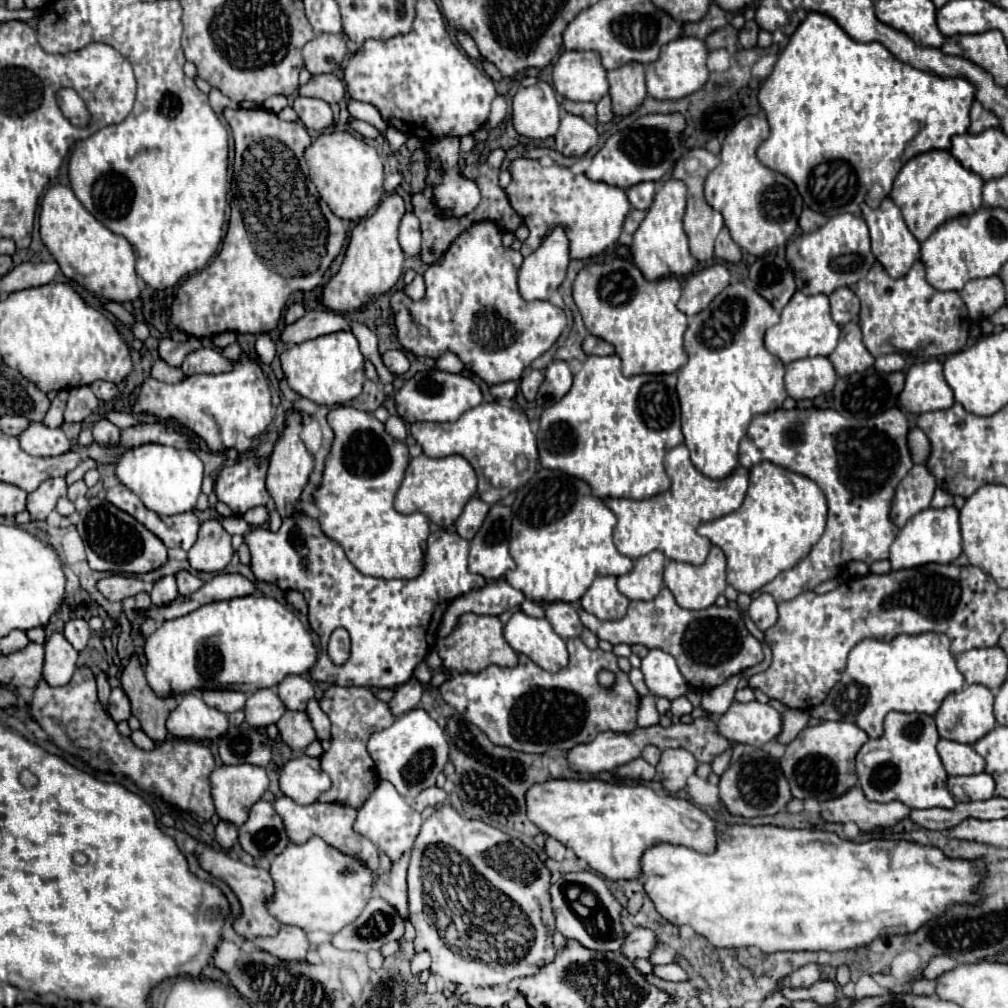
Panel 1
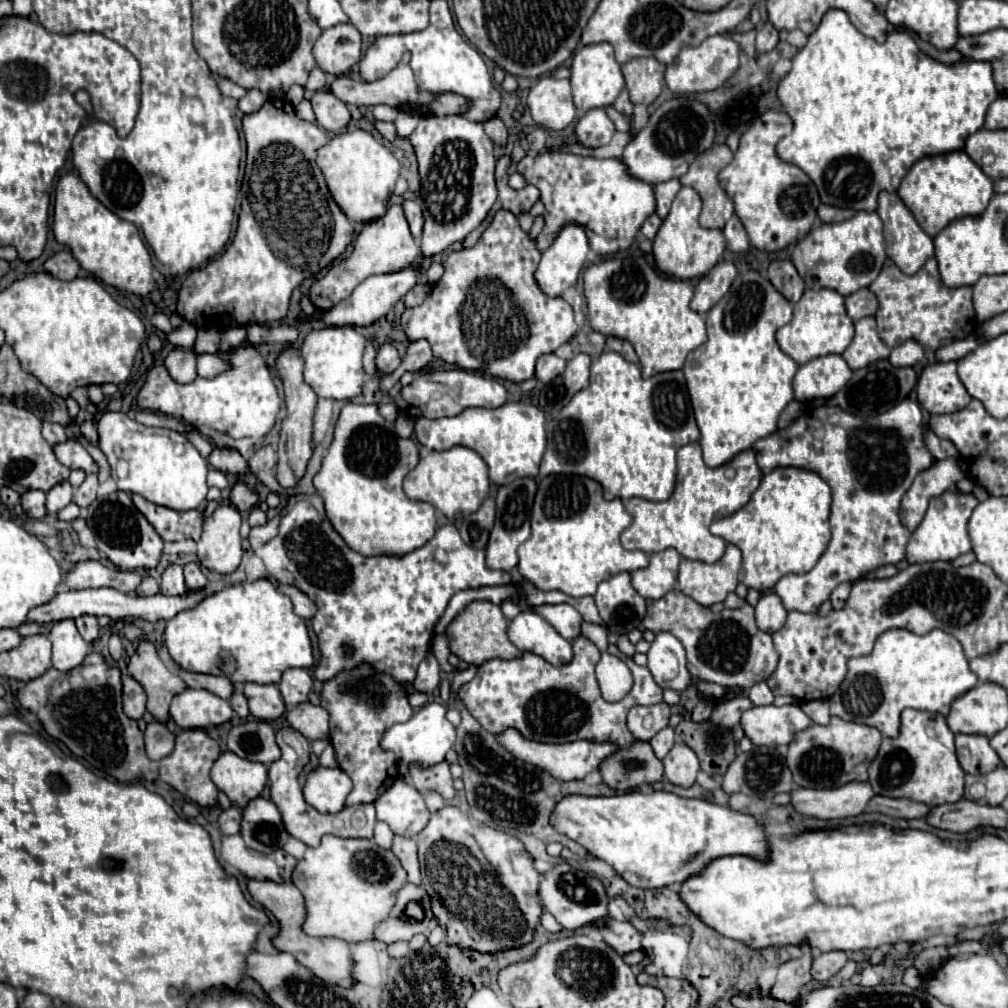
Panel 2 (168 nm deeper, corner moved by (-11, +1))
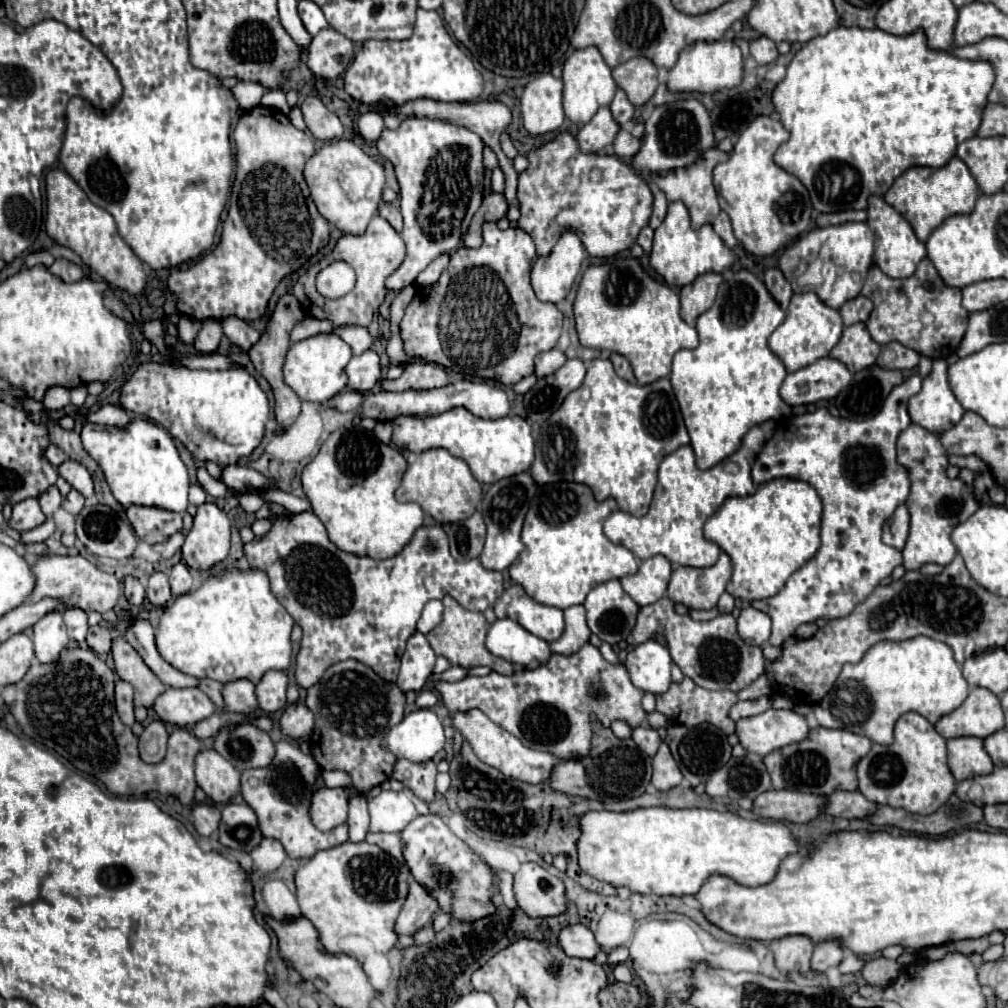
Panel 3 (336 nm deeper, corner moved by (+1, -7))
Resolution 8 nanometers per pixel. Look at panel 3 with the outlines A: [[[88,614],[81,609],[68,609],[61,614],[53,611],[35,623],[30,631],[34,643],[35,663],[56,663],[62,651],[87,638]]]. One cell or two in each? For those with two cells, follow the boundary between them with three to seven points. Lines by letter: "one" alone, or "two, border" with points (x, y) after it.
A: two, border (63, 614), (65, 631), (72, 643)

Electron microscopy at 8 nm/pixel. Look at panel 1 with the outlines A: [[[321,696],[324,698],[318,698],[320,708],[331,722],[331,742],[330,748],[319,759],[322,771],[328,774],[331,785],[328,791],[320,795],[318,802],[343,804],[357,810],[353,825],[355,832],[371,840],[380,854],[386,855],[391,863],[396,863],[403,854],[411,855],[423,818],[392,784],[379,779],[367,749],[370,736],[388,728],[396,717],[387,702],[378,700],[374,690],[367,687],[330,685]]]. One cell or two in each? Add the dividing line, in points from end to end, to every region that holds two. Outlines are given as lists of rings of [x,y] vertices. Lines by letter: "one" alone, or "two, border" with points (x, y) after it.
A: two, border (379, 779), (370, 795), (357, 810)

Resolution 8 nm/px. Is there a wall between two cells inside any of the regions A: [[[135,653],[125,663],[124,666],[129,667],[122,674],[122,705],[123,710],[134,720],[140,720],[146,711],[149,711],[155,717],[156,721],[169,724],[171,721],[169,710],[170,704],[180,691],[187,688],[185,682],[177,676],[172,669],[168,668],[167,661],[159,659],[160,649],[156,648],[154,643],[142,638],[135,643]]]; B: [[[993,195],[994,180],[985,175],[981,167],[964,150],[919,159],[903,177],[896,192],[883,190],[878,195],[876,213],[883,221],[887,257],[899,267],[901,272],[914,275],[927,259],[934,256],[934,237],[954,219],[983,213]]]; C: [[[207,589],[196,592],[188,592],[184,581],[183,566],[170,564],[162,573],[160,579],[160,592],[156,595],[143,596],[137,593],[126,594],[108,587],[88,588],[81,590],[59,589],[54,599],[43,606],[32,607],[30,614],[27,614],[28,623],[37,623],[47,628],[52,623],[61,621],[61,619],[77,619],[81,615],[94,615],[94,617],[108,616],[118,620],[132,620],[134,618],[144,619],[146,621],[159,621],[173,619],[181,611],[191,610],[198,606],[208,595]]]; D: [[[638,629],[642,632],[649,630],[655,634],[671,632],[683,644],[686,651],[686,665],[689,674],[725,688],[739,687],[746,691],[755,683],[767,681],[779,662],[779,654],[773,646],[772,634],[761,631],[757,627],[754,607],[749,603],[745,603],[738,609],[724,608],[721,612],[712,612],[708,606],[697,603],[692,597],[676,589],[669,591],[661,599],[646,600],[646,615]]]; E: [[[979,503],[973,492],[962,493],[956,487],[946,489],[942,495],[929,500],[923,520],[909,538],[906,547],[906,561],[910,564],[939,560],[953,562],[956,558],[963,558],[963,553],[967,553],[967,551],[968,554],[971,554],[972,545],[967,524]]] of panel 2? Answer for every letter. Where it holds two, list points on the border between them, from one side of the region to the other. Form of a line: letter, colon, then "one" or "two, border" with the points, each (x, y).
A: two, border (126, 672), (143, 688), (147, 698), (145, 702), (146, 710)
B: two, border (896, 191), (896, 194), (909, 209), (916, 222), (933, 238)
C: two, border (159, 592), (165, 595), (183, 595), (187, 592)
D: one
E: one

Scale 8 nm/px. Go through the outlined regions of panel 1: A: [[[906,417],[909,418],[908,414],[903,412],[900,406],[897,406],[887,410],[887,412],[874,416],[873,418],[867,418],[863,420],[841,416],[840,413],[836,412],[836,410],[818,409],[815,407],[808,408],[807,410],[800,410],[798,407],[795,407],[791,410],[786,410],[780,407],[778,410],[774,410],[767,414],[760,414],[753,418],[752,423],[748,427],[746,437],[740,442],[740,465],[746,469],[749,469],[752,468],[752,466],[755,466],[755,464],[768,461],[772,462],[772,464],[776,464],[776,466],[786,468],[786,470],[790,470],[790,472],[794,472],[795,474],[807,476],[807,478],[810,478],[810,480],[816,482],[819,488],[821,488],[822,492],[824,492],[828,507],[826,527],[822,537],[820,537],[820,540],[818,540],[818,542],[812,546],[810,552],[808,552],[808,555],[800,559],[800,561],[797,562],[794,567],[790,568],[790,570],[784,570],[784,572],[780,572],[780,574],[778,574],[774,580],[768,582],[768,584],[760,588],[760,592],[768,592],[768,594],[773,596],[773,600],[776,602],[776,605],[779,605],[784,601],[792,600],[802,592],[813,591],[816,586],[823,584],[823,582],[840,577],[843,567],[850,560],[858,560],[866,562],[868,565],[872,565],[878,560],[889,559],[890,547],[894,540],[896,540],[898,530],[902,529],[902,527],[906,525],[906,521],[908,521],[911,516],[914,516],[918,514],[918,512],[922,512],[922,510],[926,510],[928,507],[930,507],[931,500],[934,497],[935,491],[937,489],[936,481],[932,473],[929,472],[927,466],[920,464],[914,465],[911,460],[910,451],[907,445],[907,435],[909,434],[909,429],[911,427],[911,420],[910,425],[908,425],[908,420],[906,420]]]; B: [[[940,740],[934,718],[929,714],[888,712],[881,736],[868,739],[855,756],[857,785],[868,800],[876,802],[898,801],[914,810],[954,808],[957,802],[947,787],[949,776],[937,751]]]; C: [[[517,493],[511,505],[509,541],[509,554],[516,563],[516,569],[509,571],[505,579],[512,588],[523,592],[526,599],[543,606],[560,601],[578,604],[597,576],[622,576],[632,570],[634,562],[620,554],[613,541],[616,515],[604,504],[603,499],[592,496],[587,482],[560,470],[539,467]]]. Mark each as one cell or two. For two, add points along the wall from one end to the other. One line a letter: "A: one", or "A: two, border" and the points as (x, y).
A: two, border (914, 465), (897, 483), (891, 499), (890, 510), (887, 514), (898, 529)
B: one
C: one

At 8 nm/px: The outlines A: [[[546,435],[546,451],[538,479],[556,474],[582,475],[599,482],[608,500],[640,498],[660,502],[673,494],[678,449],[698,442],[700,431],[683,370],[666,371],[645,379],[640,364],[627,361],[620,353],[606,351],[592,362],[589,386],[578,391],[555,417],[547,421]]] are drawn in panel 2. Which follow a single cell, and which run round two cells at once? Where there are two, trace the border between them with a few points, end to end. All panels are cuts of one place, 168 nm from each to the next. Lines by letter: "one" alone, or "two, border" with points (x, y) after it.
A: one

